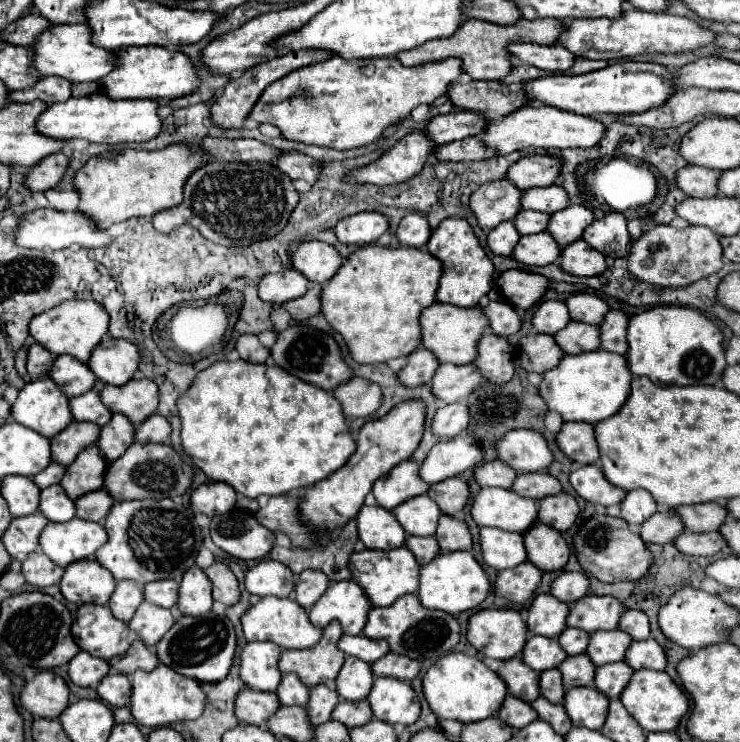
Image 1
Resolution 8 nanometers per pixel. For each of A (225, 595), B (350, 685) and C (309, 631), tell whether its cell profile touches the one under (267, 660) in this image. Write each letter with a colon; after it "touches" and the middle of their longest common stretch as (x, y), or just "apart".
A: apart
B: apart
C: touches (267, 641)

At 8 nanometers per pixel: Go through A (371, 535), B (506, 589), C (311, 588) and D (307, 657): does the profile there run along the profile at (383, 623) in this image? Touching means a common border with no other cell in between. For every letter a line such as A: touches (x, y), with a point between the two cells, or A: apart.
A: apart
B: apart
C: apart
D: apart

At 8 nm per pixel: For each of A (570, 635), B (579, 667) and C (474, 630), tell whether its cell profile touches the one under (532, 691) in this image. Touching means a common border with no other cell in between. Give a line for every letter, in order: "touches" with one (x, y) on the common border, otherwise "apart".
A: apart
B: apart
C: touches (512, 658)

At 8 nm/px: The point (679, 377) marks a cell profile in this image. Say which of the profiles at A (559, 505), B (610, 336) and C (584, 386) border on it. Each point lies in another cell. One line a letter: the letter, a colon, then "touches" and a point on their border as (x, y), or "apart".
A: apart
B: touches (626, 336)
C: touches (629, 367)

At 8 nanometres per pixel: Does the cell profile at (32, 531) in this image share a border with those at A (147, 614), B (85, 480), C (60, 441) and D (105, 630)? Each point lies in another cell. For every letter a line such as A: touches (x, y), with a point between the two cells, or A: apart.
A: apart
B: apart
C: apart
D: apart

